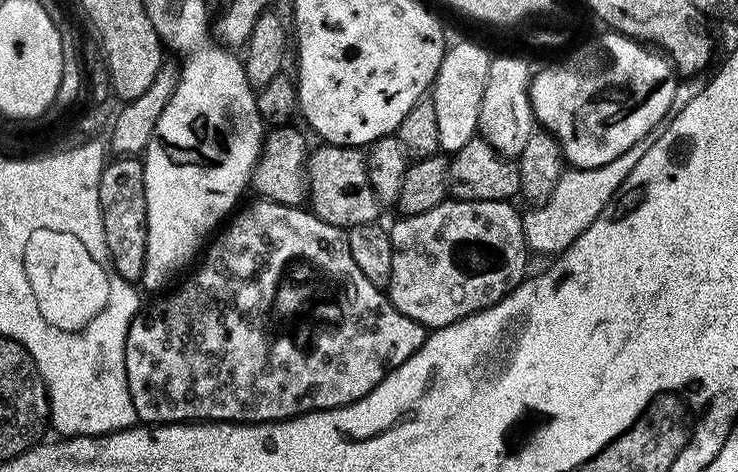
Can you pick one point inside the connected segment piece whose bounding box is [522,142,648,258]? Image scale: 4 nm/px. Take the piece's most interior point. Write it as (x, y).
(582, 193)

